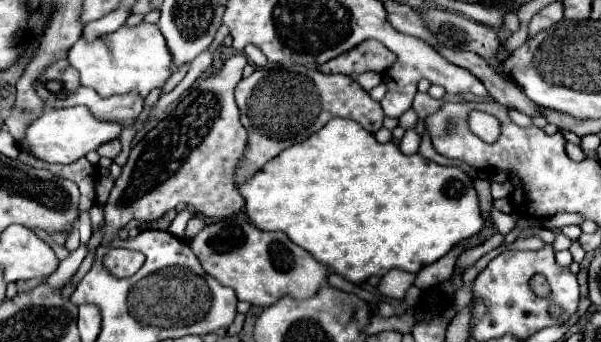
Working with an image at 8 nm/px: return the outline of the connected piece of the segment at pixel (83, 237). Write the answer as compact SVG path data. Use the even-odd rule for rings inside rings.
M82 213L80 219L78 219L78 229L80 229L80 243L86 245L90 235L92 235L92 227L90 227L90 217L88 213Z

